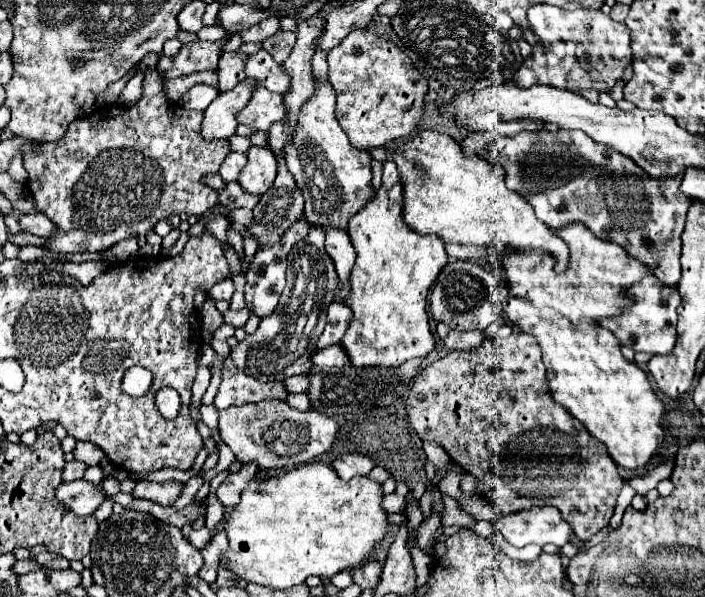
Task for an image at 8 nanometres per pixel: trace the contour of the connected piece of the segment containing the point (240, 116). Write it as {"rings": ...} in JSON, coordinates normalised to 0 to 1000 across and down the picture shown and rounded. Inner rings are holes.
{"rings":[[[362,146],[353,166],[353,176],[336,189],[336,203],[367,219],[379,219],[390,203],[404,199],[407,186],[401,176],[401,162],[379,152],[376,146]]]}

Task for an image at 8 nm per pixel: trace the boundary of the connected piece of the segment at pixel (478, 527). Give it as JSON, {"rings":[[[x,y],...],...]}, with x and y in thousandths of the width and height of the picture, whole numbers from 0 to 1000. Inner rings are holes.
{"rings":[[[677,873],[672,879],[665,883],[667,888],[674,891],[677,896],[694,901],[702,894],[702,886],[699,879],[692,873]]]}

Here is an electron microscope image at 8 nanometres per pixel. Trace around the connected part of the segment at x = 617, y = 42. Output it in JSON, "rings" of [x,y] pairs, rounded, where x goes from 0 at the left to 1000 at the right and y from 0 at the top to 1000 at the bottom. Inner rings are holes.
{"rings":[[[759,8],[748,22],[753,49],[767,65],[756,75],[755,95],[742,104],[736,122],[728,129],[730,142],[753,146],[753,142],[784,142],[799,149],[867,149],[875,132],[884,129],[887,112],[895,106],[895,65],[887,39],[870,35],[864,25],[852,18],[801,18],[784,8]],[[835,65],[835,69],[827,69]],[[838,122],[838,126],[835,126]],[[835,126],[835,129],[833,129]],[[833,132],[847,132],[841,146],[830,146]]]}

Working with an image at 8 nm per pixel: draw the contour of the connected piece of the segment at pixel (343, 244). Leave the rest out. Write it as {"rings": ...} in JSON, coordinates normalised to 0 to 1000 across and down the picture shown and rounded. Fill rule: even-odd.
{"rings":[[[458,377],[458,384],[461,384],[461,417],[475,441],[481,467],[487,471],[487,487],[481,494],[481,501],[487,504],[495,494],[495,457],[504,441],[504,417],[489,387],[467,384],[467,377]]]}

